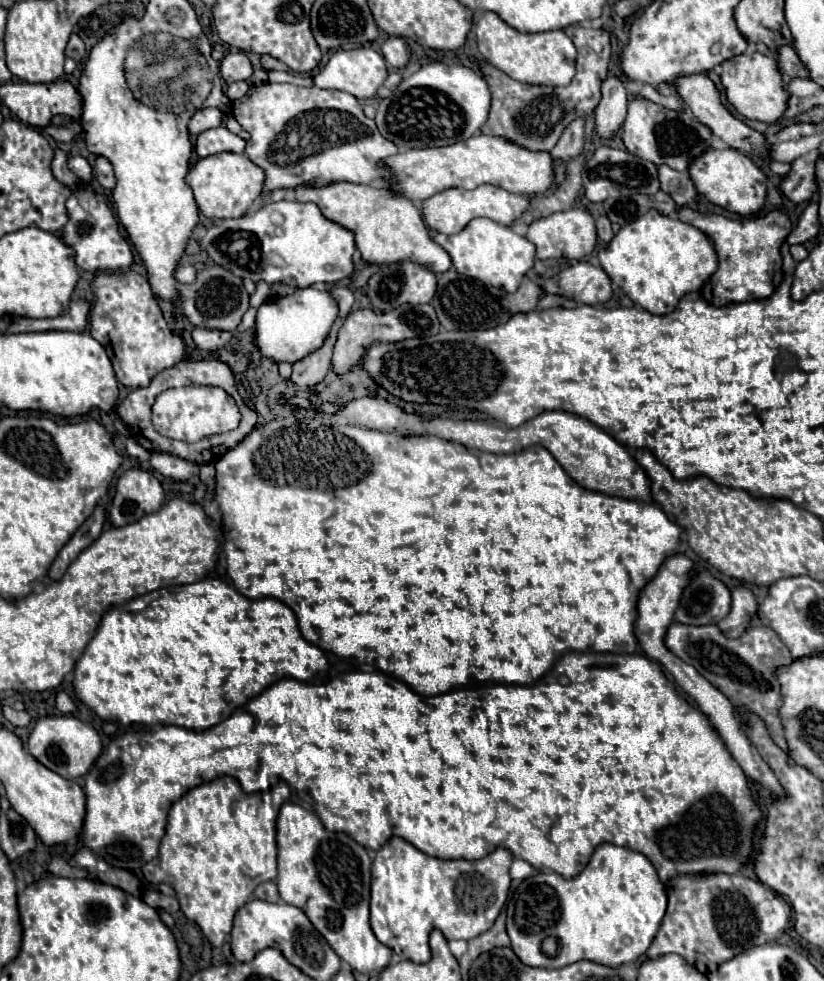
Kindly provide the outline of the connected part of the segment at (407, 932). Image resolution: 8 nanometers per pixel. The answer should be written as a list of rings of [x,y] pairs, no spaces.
[[[393,836],[371,866],[371,928],[377,940],[391,948],[395,942],[407,960],[423,964],[429,960],[427,938],[433,928],[439,928],[447,940],[471,940],[483,934],[493,926],[507,900],[511,862],[513,856],[507,848],[497,848],[475,862],[439,860]]]

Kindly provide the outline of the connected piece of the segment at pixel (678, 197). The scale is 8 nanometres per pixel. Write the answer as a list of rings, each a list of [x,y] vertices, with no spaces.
[[[659,166],[659,180],[661,180],[661,190],[667,192],[677,206],[685,206],[697,200],[697,190],[687,172],[675,172],[673,168]]]

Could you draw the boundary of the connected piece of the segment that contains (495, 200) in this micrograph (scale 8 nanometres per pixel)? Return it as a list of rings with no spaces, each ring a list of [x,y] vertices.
[[[481,184],[477,186],[475,190],[463,190],[463,188],[449,188],[449,190],[443,190],[427,200],[423,200],[423,206],[421,206],[421,212],[423,212],[423,220],[427,222],[427,226],[431,230],[437,230],[437,232],[443,232],[443,234],[457,234],[461,232],[473,218],[479,218],[479,216],[485,216],[485,218],[491,218],[503,226],[511,226],[523,212],[527,212],[531,206],[529,198],[521,196],[521,194],[513,194],[513,192],[507,192],[499,186],[493,186],[493,184]]]

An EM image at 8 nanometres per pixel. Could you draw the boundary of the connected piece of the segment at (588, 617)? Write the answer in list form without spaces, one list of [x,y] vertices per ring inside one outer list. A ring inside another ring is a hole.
[[[309,412],[309,416],[293,414],[293,416],[285,416],[285,418],[273,418],[273,420],[265,422],[261,428],[255,428],[231,452],[227,452],[227,456],[223,456],[215,462],[215,470],[217,470],[217,474],[215,474],[213,494],[219,504],[219,512],[221,512],[219,530],[221,530],[221,540],[223,540],[223,552],[227,556],[227,574],[233,580],[233,586],[237,588],[237,592],[247,598],[277,598],[277,600],[281,600],[295,612],[299,630],[307,642],[315,644],[317,648],[321,648],[325,652],[337,654],[355,666],[369,666],[371,670],[387,672],[389,676],[409,684],[409,688],[421,696],[437,696],[437,694],[461,688],[469,682],[493,680],[493,682],[507,682],[507,684],[533,684],[535,680],[539,680],[539,676],[543,676],[543,672],[547,672],[547,668],[551,668],[555,664],[555,660],[563,652],[571,652],[571,650],[633,654],[637,650],[633,622],[635,622],[635,600],[639,596],[639,588],[643,588],[643,584],[647,584],[647,580],[651,580],[651,576],[655,576],[655,568],[659,568],[659,564],[663,562],[663,556],[667,556],[667,552],[675,552],[681,542],[681,528],[677,524],[673,524],[659,506],[647,504],[647,502],[637,502],[637,500],[623,500],[623,498],[607,496],[601,492],[589,492],[589,490],[581,488],[575,480],[571,480],[567,476],[567,472],[559,466],[559,462],[543,446],[531,446],[525,452],[515,452],[515,454],[491,454],[491,452],[483,452],[477,448],[471,450],[459,442],[445,440],[439,436],[399,436],[397,432],[371,430],[361,424],[351,424],[351,422],[335,418],[335,416],[321,416],[321,414]]]

